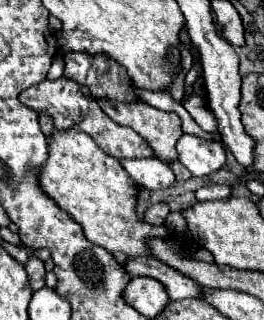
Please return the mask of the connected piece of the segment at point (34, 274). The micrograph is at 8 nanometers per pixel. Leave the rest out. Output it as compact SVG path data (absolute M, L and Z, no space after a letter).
M30 254L30 260L26 264L26 272L28 272L28 278L30 283L30 288L36 292L44 286L44 262L36 260L32 254Z

